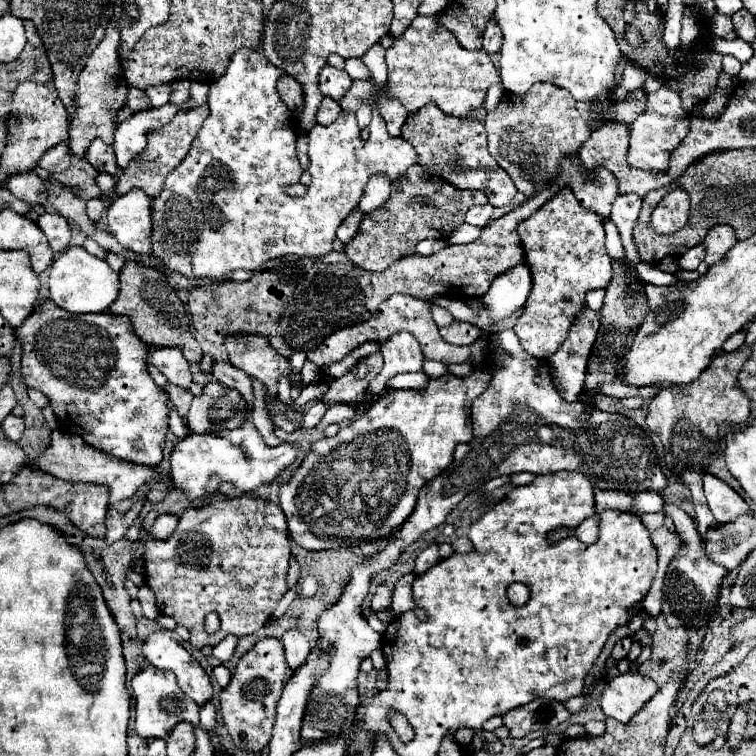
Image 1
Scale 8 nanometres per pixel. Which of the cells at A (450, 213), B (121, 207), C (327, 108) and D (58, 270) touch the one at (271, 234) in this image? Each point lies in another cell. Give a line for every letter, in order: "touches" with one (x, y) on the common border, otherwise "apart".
A: touches (405, 173)
B: touches (150, 226)
C: touches (332, 122)
D: apart

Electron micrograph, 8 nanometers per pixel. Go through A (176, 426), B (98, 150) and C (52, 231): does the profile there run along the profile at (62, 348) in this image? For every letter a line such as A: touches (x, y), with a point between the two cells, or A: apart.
A: touches (168, 417)
B: apart
C: apart

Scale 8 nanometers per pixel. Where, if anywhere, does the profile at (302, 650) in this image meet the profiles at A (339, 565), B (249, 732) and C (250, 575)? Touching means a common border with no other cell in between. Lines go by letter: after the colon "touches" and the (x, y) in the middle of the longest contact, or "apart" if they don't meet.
A: touches (300, 633)
B: touches (284, 655)
C: apart

